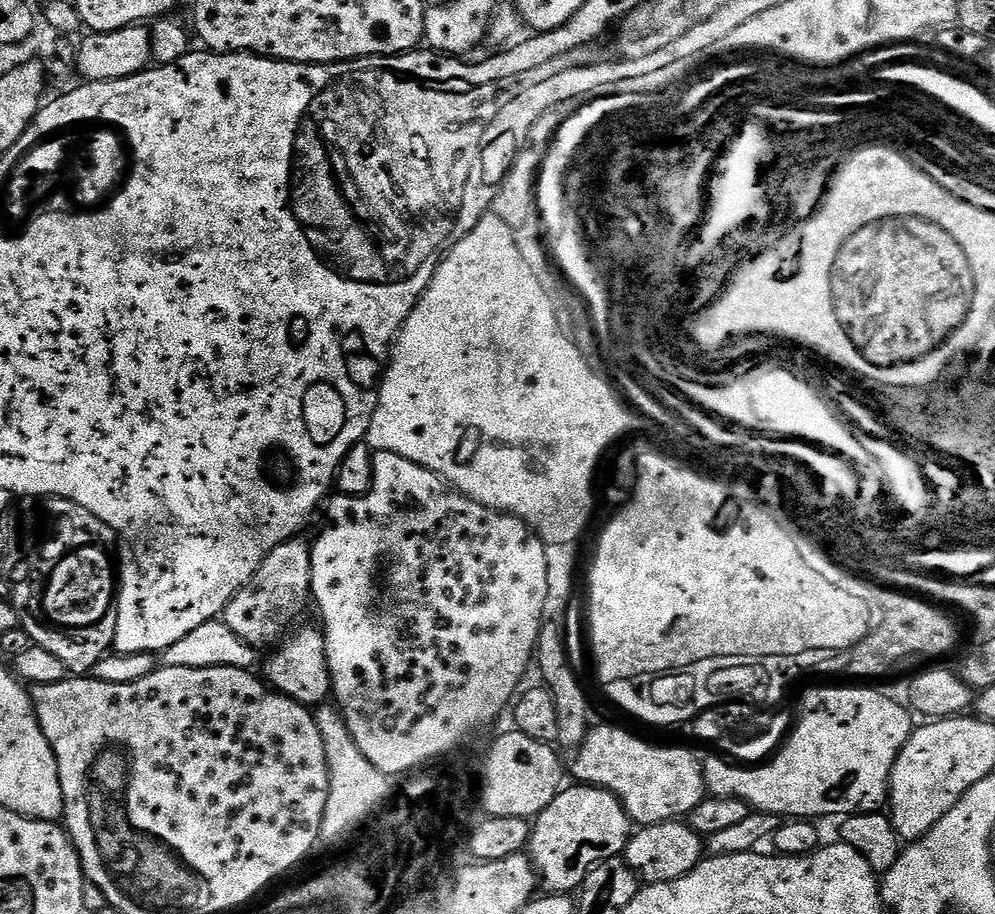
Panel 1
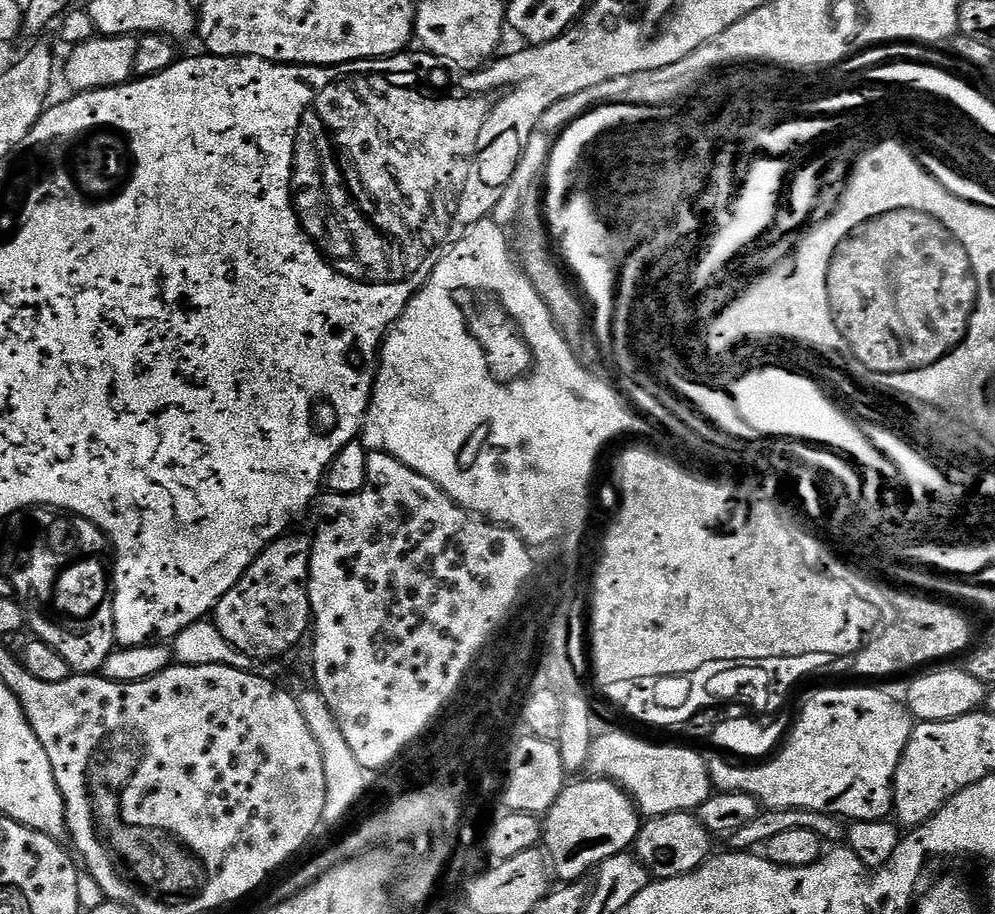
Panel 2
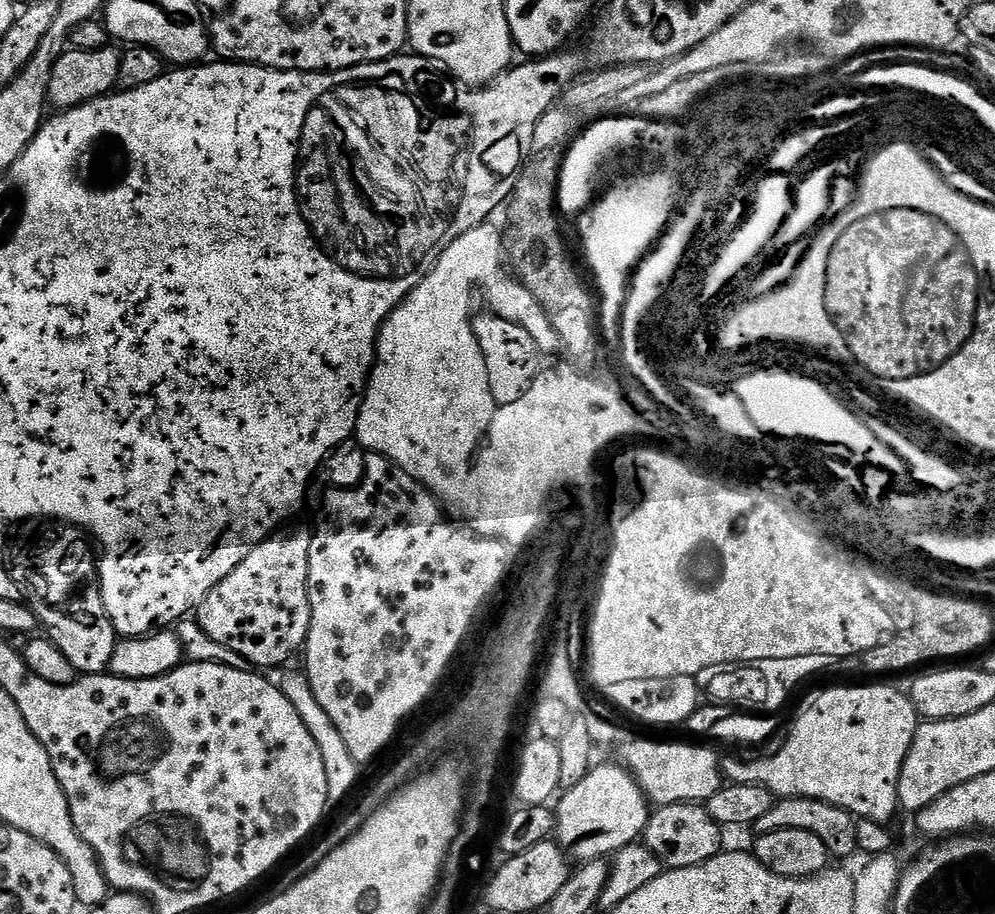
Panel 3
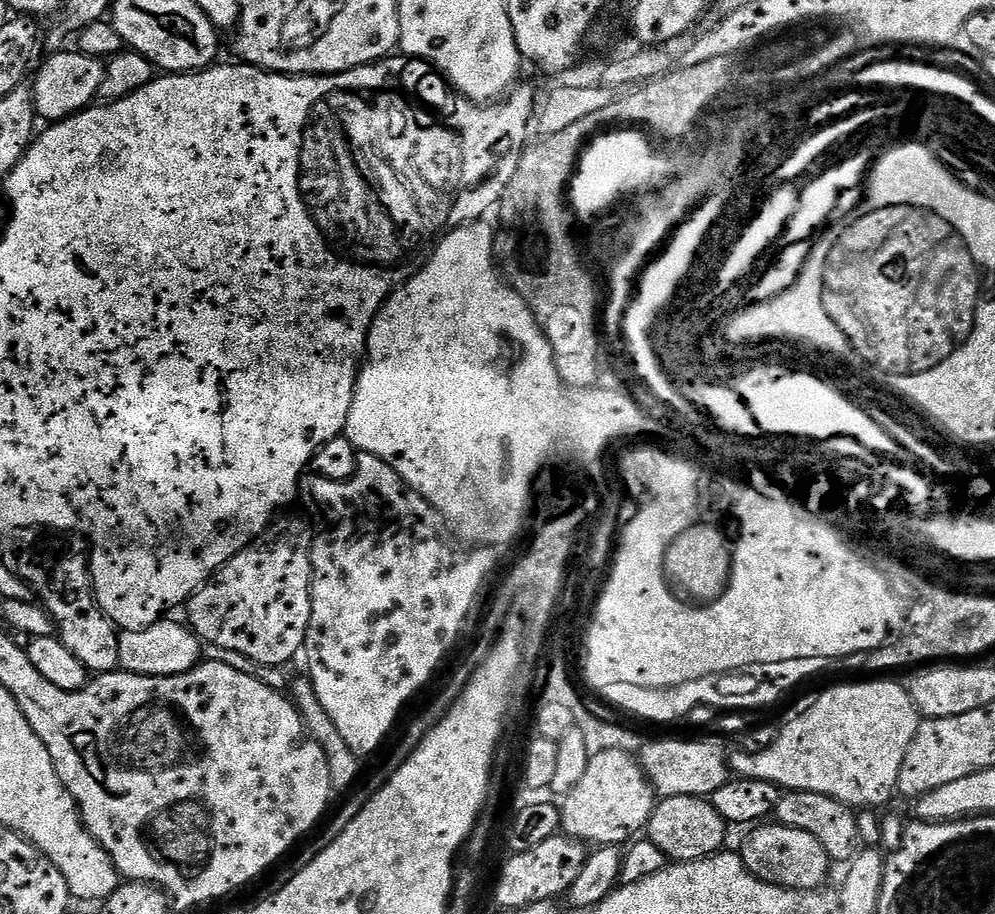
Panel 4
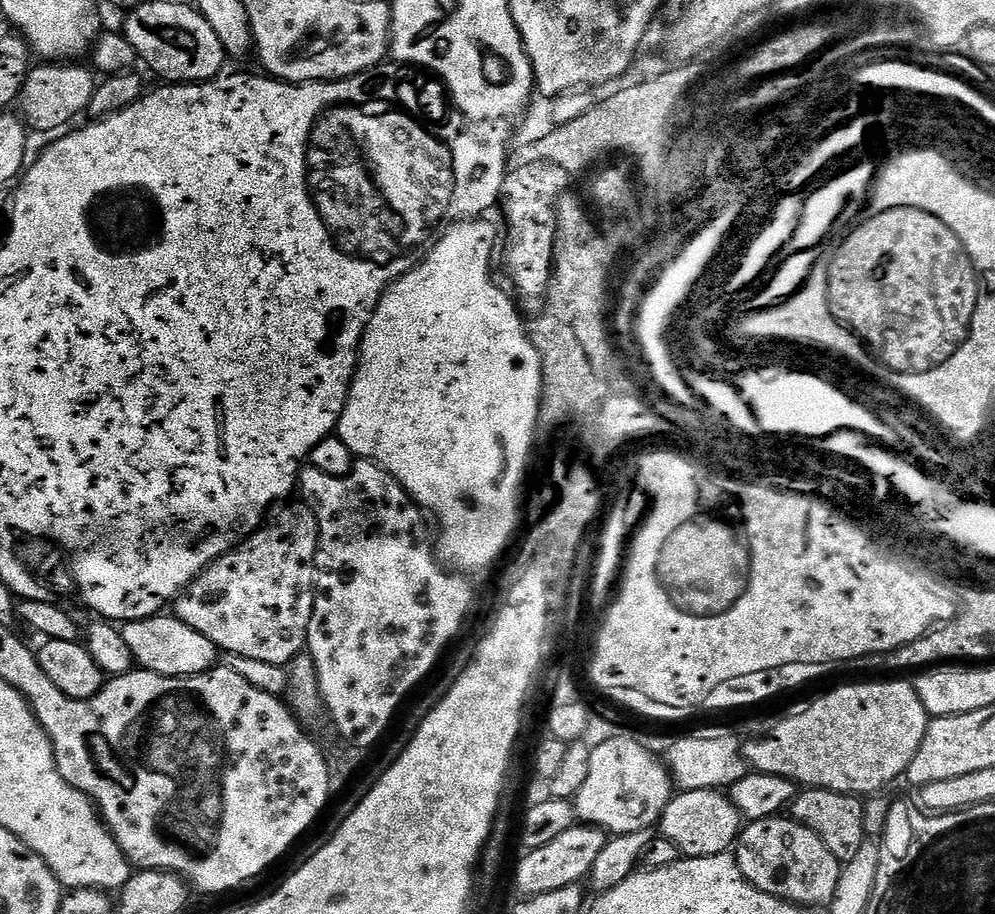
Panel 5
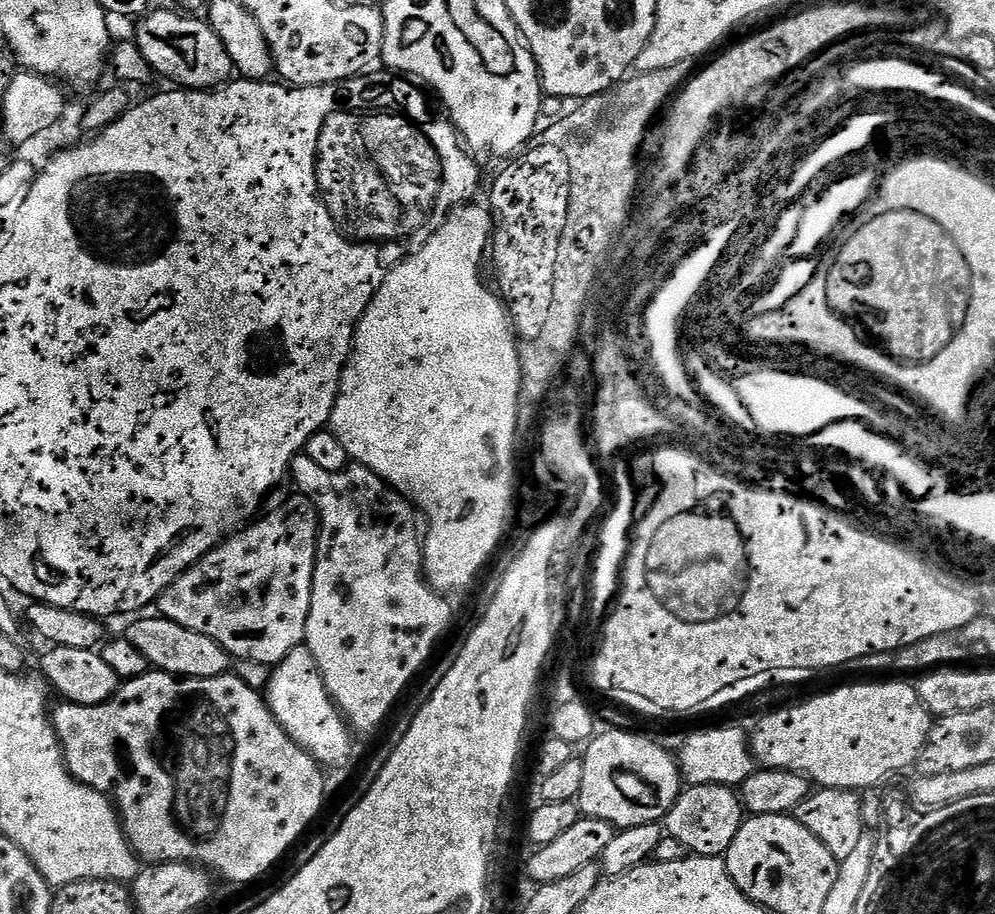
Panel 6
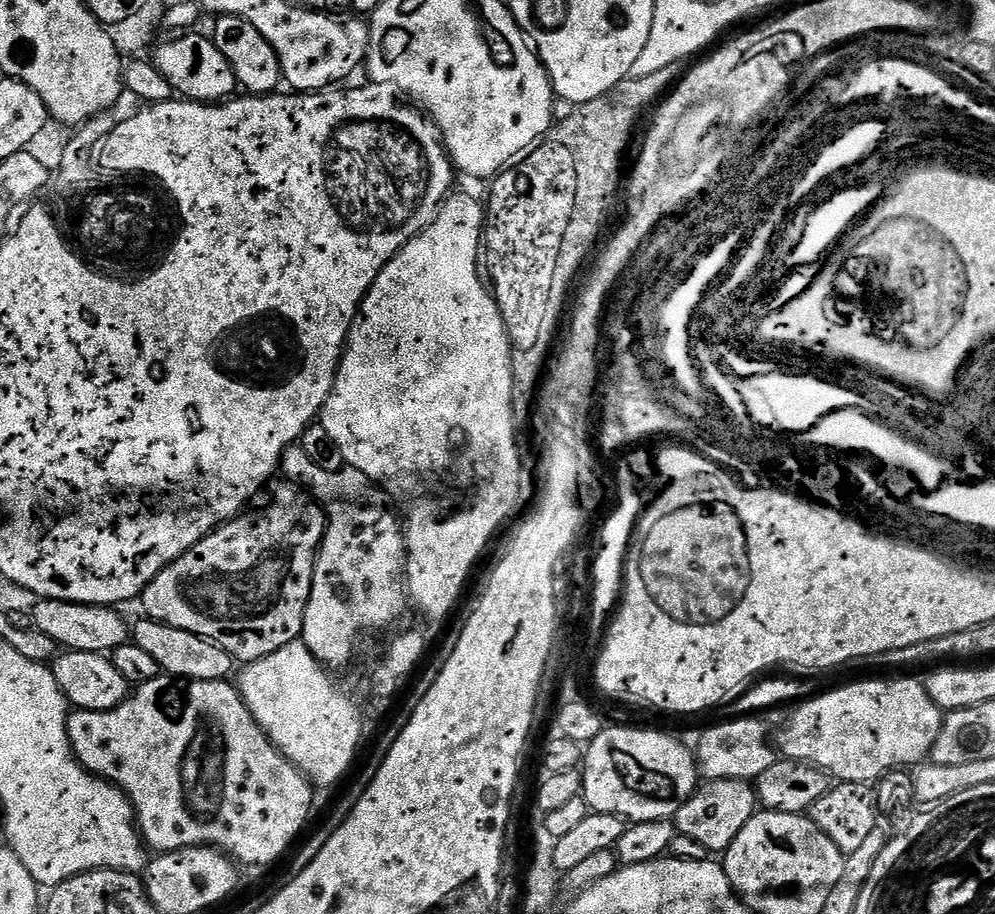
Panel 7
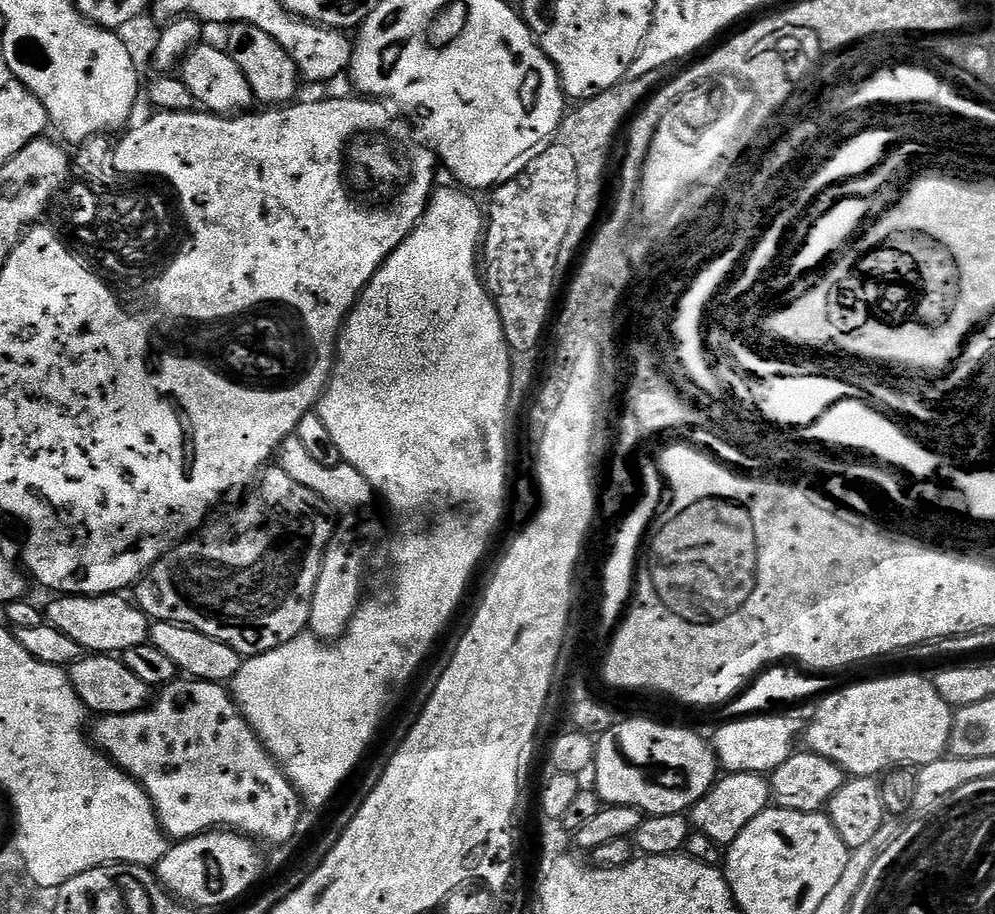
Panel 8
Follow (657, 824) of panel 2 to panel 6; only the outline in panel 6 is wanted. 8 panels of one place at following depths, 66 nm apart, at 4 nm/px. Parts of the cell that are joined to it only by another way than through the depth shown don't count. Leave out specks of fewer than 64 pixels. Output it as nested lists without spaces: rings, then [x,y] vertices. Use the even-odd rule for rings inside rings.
[[[693,784],[681,791],[674,806],[666,817],[667,835],[678,838],[688,847],[689,853],[698,856],[724,856],[728,847],[738,838],[738,830],[744,824],[746,813],[744,804],[740,800],[740,793],[735,787],[726,784]]]

